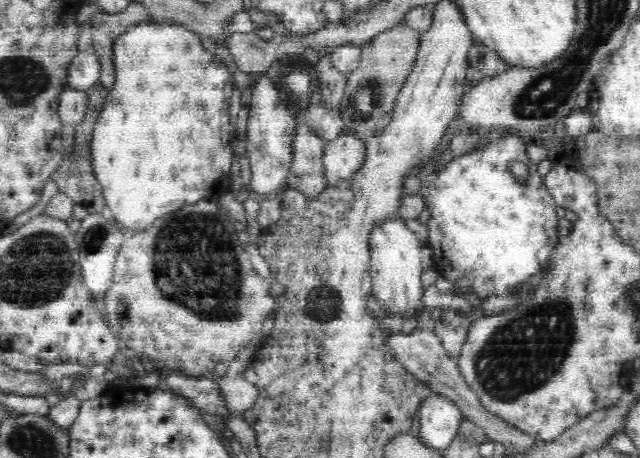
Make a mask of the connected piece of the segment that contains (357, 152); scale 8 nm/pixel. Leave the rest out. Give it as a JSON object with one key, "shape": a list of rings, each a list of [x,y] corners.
{"shape":[[[347,131],[326,141],[324,165],[329,186],[334,185],[337,179],[348,178],[360,170],[368,158],[369,148],[367,139]]]}

